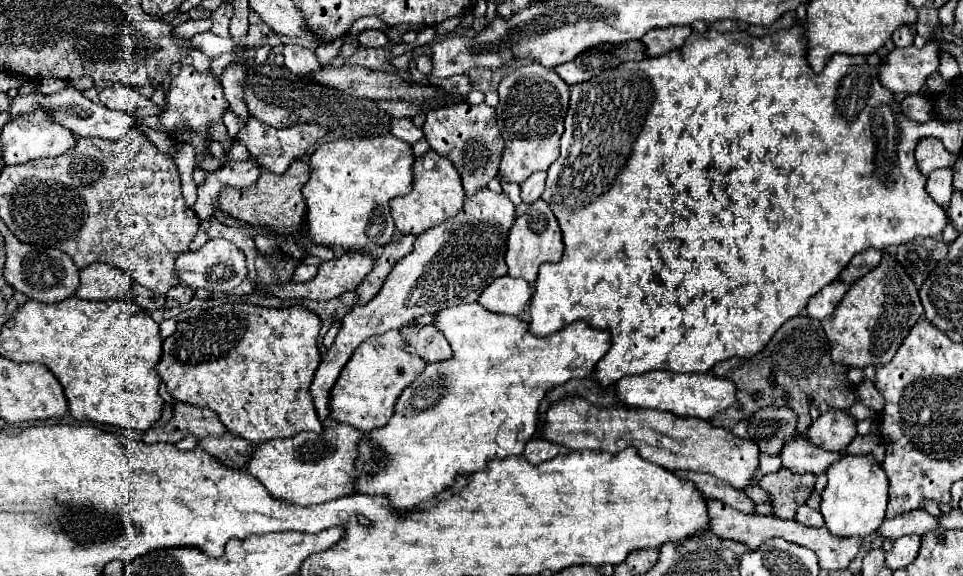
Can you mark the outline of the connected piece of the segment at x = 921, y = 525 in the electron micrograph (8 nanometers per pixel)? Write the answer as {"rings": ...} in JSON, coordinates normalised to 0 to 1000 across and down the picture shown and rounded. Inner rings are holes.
{"rings":[[[949,885],[949,889],[941,889],[937,896],[930,896],[926,903],[918,903],[916,906],[916,917],[912,917],[912,931],[918,931],[918,934],[924,934],[924,938],[930,938],[935,931],[941,931],[941,927],[960,927],[968,917],[974,913],[974,899],[966,896],[964,889],[960,885]]]}

